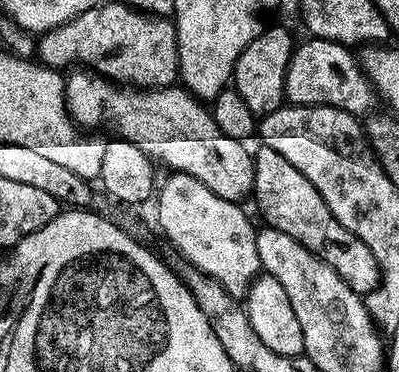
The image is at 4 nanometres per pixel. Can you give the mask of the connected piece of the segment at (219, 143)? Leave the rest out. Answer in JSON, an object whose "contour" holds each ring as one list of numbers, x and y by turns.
{"contour":[[82,68,75,69,71,74,74,75,66,78,66,110,79,127,102,126,107,122,114,129,113,133,117,137,140,148,140,152,149,156,151,162,159,167,167,166,167,171,170,172,196,176,200,184,212,188,216,196,229,202,242,204,245,203,245,198,247,201,253,195,254,156,249,149,246,151,247,143,237,138,224,136,224,132,216,128,213,113,189,90,178,84,166,86,162,90,119,86,117,82,109,82,108,79,100,78,97,74]]}

